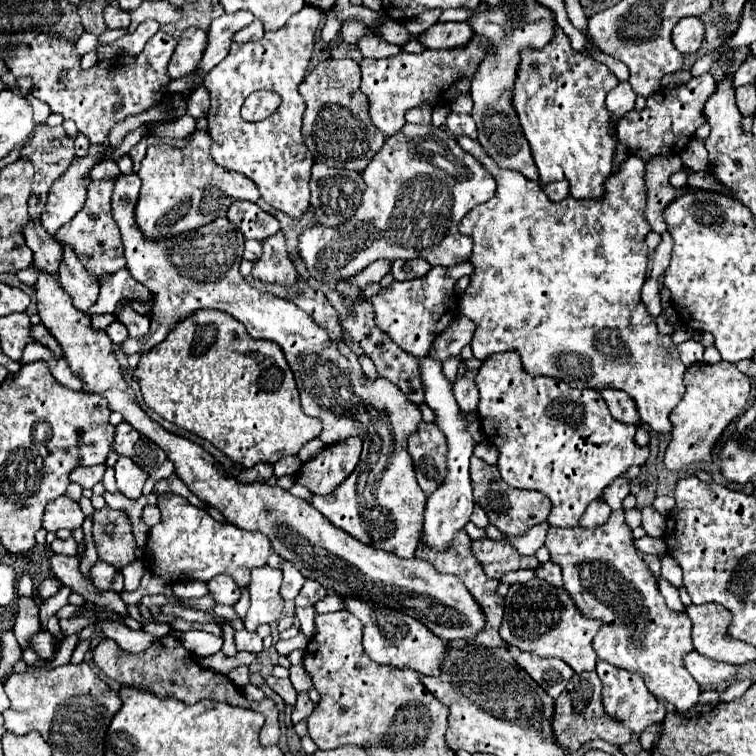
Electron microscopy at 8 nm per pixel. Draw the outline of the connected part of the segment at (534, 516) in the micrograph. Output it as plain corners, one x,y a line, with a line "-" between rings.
472,456
470,458
470,476
472,476
472,488
474,488
474,500
476,504
482,504
482,508
488,514
488,520
506,536
506,538
518,538
522,536
528,528
542,524
550,510
552,510
552,502
542,496
540,492
528,492
528,490
518,490
518,488
510,488
496,466
486,464
484,460

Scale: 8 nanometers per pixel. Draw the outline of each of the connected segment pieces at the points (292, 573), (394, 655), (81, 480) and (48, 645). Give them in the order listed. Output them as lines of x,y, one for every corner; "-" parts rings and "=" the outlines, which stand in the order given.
282,562
282,572
284,572
284,582
282,582
282,598
284,600
294,600
298,596
298,574
296,568
290,562
=
342,596
342,602
348,612
360,618
364,626
364,648
372,660
396,668
414,668
416,672
422,672
426,676
438,674
436,668
438,662
442,660
442,652
446,652
448,642
434,636
420,620
414,620
412,616
406,614
380,614
380,608
374,608
360,598
348,600
348,596
=
98,464
98,466
90,466
90,468
76,468
72,474
70,474
70,480
80,484
82,488
92,488
94,484
98,484
106,472
106,464
=
38,632
38,636
30,638
30,648
40,656
40,658
46,658
50,660
52,658
52,652
54,652
54,646
52,646
52,634
50,632

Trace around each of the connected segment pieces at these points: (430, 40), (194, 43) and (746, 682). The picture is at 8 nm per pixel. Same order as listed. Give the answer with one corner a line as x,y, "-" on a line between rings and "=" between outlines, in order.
444,22
434,24
426,32
418,36
418,40
432,50
450,50
450,48
462,48
466,46
474,36
474,30
468,22
=
186,28
182,32
180,42
174,50
174,56
168,64
168,76
172,80
178,80
178,78
194,72
204,50
206,50
206,32
200,28
=
744,678
744,680
736,680
736,682
732,682
732,684
720,694
720,702
730,702
730,700
740,698
740,696
748,690
750,684
752,684
750,678

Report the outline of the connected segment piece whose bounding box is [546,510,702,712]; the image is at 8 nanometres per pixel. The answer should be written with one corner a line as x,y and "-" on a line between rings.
616,510
616,512
612,512
610,520
596,530
588,530
588,528
580,528
580,526
576,526
576,528
550,526
546,546
552,554
552,560
562,566
564,588
570,594
570,598
574,600
576,610
582,612
582,616
586,616
586,618
598,618
602,622
598,634
592,640
592,648
596,650
598,658
604,662
610,662
616,668
624,668
624,670
640,674
642,680
646,682
648,690
656,698
668,700
670,704
676,706
678,712
686,712
688,708
692,708
698,702
698,696
702,692
700,686
694,682
694,678
686,672
686,668
682,664
682,656
686,656
686,652
692,652
692,648
694,648
692,632
690,632
692,624
686,614
676,614
666,608
662,594
658,590
656,578
650,572
650,568
646,566
646,562
640,558
636,548
630,546
630,536
632,536
632,532
626,530
624,510

